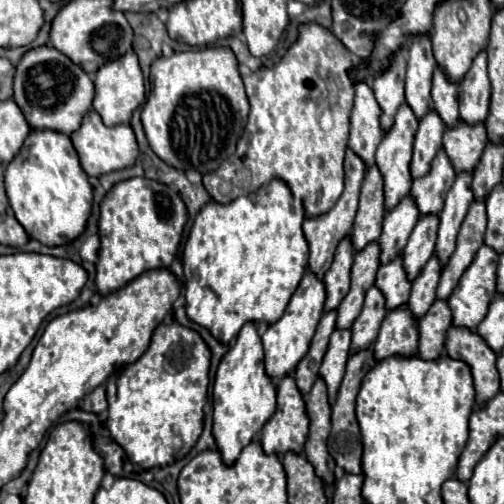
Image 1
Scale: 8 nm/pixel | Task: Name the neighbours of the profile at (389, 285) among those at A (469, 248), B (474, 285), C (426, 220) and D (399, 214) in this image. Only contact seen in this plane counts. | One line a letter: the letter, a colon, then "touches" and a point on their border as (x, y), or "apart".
A: apart
B: apart
C: touches (404, 267)
D: touches (391, 259)

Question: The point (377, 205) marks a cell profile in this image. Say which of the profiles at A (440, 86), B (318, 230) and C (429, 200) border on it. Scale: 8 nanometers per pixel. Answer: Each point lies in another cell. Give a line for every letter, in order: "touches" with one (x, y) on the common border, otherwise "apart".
A: apart
B: touches (358, 199)
C: apart

